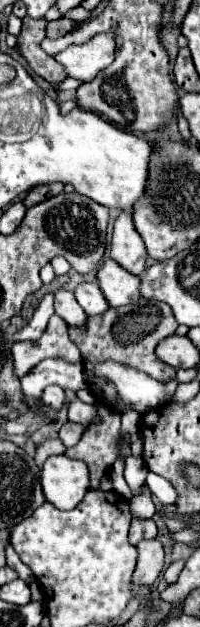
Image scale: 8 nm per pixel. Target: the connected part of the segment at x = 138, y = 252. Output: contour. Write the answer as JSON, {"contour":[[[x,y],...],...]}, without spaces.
{"contour":[[[123,211],[113,223],[111,259],[117,261],[129,273],[139,277],[145,271],[145,257],[147,257],[147,251],[141,235],[133,227],[131,211]]]}

